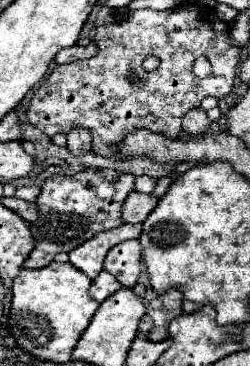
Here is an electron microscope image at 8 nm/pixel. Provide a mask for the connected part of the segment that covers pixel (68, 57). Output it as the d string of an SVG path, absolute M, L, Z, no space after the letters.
M87 44L87 46L73 46L73 48L65 48L57 54L57 64L69 64L69 62L77 62L77 60L87 60L93 58L97 52L97 44Z

